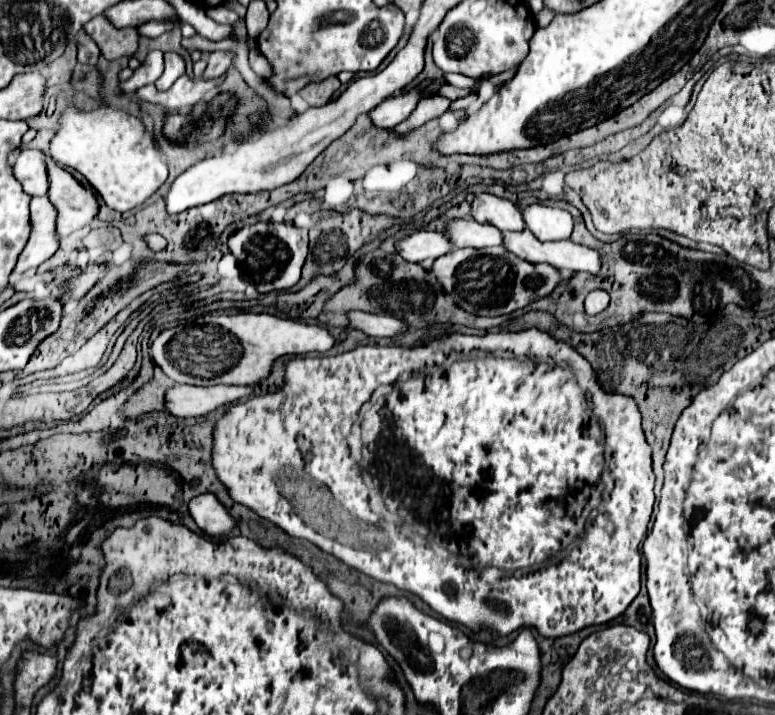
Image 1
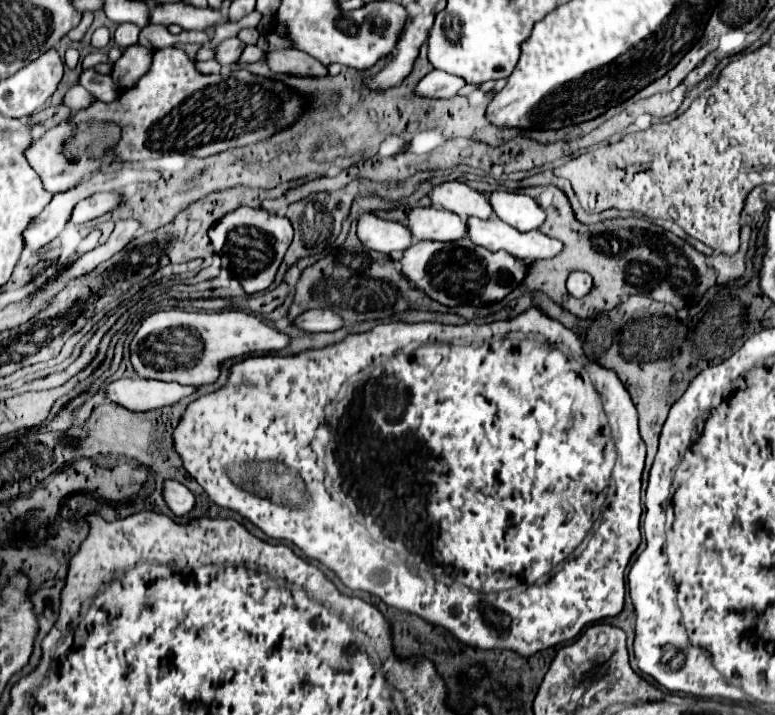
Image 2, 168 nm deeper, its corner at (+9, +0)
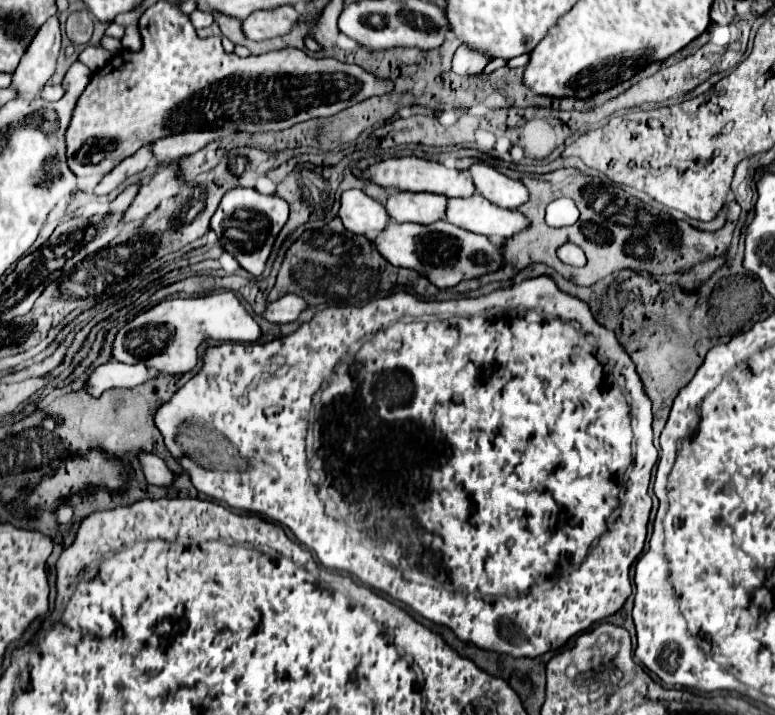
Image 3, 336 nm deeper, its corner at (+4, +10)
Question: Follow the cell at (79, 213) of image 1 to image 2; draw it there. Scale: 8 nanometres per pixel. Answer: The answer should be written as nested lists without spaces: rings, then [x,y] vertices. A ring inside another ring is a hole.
[[[105,192],[105,194],[91,194],[87,198],[83,198],[81,202],[77,202],[77,206],[73,208],[73,214],[69,218],[71,224],[81,224],[81,222],[89,222],[97,216],[103,216],[105,212],[117,208],[119,204],[119,196],[113,192]]]

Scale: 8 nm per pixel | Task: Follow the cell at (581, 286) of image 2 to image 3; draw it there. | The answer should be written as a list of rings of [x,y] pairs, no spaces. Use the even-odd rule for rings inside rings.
[[[566,242],[558,248],[558,258],[566,264],[572,264],[572,266],[584,266],[586,264],[586,256],[582,254],[582,248],[578,248],[572,242]]]

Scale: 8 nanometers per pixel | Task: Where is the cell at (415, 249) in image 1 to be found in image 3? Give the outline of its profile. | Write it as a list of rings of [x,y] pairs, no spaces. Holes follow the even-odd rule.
[[[362,190],[342,192],[338,218],[342,220],[346,230],[354,234],[362,234],[368,240],[372,240],[378,234],[378,230],[382,230],[382,226],[386,226],[388,222],[388,214],[384,206],[378,200],[364,194]]]

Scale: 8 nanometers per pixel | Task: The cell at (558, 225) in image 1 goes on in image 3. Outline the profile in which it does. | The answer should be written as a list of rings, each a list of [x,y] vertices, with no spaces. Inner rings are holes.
[[[484,162],[472,164],[468,168],[468,174],[476,186],[476,192],[480,192],[484,198],[488,198],[492,204],[500,208],[514,210],[528,198],[528,190],[522,182],[500,174],[496,168]]]

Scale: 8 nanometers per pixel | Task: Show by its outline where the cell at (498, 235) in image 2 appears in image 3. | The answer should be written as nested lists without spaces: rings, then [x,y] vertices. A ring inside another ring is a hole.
[[[472,194],[468,198],[450,198],[444,220],[474,234],[482,234],[494,244],[502,244],[504,238],[510,238],[510,234],[526,228],[526,218],[514,210],[494,206],[480,194]]]

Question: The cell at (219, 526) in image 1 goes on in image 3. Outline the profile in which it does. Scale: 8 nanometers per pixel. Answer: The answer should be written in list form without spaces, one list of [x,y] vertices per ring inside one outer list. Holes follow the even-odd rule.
[[[138,452],[138,460],[142,466],[142,472],[146,476],[146,480],[150,484],[156,486],[168,486],[174,480],[174,474],[168,470],[166,462],[154,454],[146,454],[146,452]]]

